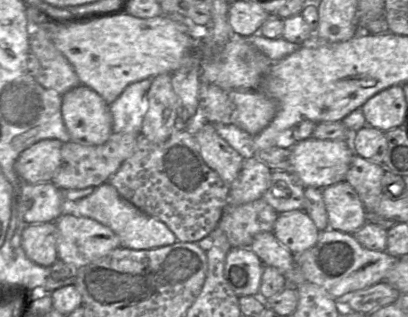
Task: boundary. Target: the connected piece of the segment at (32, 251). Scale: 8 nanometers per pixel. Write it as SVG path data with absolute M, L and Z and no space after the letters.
M56 223L28 224L22 232L21 245L30 260L51 266L58 259Z

